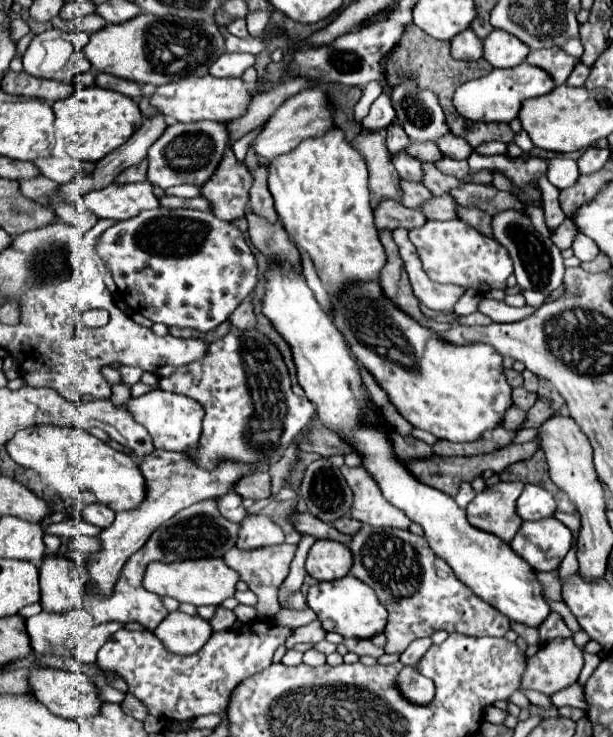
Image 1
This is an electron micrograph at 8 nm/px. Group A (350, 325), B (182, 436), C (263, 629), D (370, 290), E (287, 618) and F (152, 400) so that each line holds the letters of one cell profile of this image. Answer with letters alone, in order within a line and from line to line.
A D
B F
C
E

